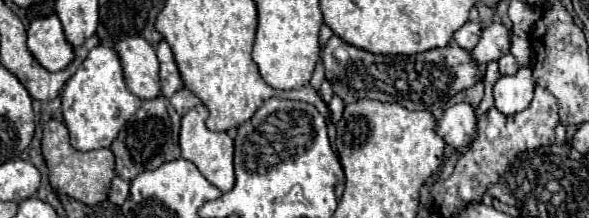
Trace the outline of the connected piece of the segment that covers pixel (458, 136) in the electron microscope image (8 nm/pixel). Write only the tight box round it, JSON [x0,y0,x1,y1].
[438,103,476,149]

